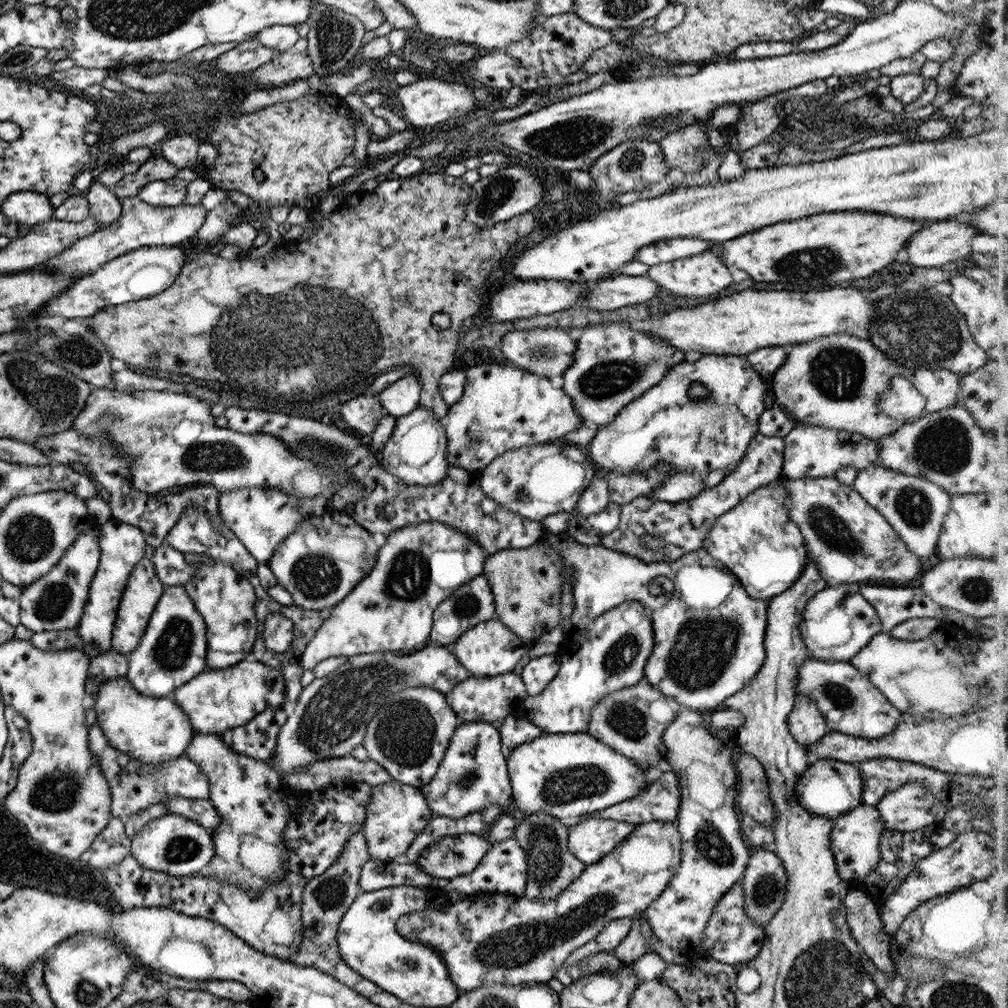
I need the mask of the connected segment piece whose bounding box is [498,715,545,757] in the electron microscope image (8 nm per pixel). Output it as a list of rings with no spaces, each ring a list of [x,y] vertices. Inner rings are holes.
[[[507,715],[503,719],[503,723],[498,729],[498,733],[500,749],[505,757],[512,748],[545,734],[542,728],[531,724],[526,719],[517,719],[513,715]]]

